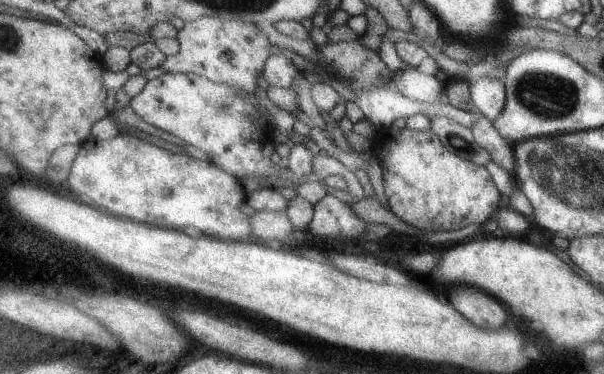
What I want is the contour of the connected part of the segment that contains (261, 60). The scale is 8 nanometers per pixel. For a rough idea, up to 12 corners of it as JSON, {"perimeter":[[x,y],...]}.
{"perimeter":[[202,16],[166,73],[260,94],[273,50],[258,24]]}

